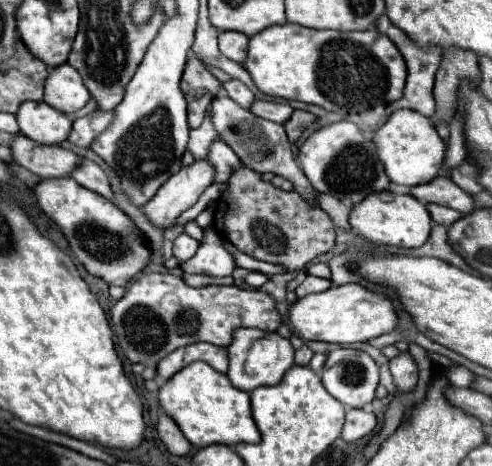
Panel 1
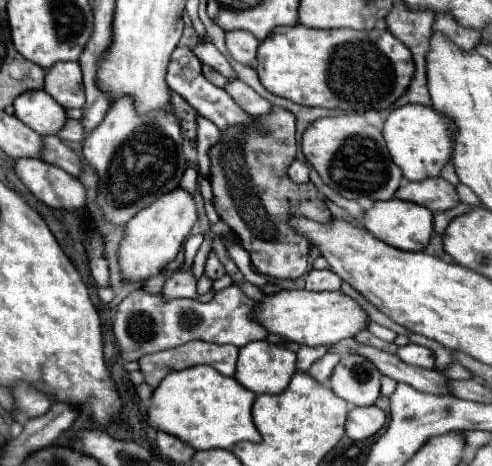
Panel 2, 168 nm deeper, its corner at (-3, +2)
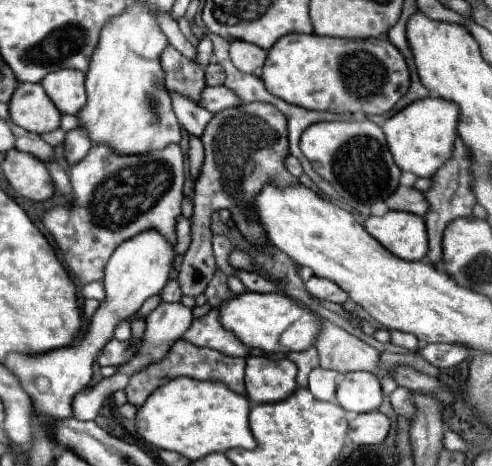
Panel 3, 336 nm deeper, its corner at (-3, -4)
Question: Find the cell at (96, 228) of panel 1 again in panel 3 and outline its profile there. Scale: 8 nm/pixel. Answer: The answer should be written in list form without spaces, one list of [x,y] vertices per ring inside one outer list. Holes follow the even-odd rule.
[[[10,149],[2,161],[2,171],[14,191],[32,201],[44,201],[54,195],[54,183],[46,165],[34,155]]]

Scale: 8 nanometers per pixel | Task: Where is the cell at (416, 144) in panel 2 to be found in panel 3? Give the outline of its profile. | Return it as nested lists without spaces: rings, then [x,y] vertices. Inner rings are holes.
[[[424,97],[404,107],[396,115],[388,117],[382,129],[386,133],[388,147],[394,155],[396,165],[402,171],[410,171],[418,177],[430,177],[452,155],[454,139],[456,139],[456,123],[458,123],[456,103],[446,101],[442,97]]]

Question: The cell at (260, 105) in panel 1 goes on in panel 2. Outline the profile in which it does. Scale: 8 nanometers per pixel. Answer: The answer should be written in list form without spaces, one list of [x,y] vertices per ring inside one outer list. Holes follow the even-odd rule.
[[[230,81],[226,85],[226,91],[230,93],[230,97],[248,113],[252,115],[268,115],[272,111],[272,103],[266,101],[264,97],[260,97],[252,87],[244,85],[242,81]]]

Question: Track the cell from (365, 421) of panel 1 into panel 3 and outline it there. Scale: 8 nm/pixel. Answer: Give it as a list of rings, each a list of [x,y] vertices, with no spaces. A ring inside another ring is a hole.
[[[380,411],[360,413],[350,421],[348,437],[356,445],[376,445],[386,439],[390,431],[390,419]]]

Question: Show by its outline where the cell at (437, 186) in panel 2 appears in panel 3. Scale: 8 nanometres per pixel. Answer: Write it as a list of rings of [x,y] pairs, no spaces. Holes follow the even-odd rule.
[[[400,185],[386,199],[386,205],[390,211],[406,211],[406,213],[414,213],[414,215],[424,215],[428,209],[424,195],[412,187],[404,187],[404,185]]]

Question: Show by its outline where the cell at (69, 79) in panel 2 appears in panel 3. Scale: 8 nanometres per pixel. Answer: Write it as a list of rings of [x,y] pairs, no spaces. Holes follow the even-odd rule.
[[[78,69],[52,71],[40,83],[60,113],[76,115],[78,109],[86,103],[84,73]]]

